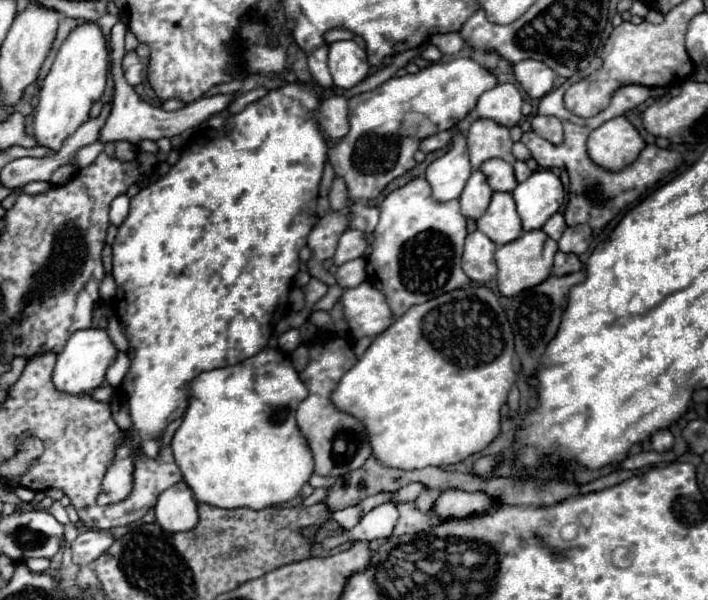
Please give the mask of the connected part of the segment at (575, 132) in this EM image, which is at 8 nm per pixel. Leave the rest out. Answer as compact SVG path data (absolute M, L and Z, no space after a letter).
M595 57L589 67L585 71L575 73L573 77L569 77L561 87L557 87L555 91L547 93L541 101L539 101L539 115L551 115L557 117L563 123L563 131L565 131L565 139L559 145L553 145L551 141L539 137L537 133L523 133L521 141L529 147L533 159L543 167L543 169L551 169L551 167L565 167L571 179L571 187L569 187L569 203L565 209L565 221L567 225L575 225L575 223L589 223L593 229L601 229L605 227L621 209L625 209L631 201L635 201L637 197L641 197L653 183L657 183L659 179L665 177L665 173L677 169L683 161L681 153L673 151L673 149L661 149L657 145L647 145L643 155L637 157L637 161L633 165L629 165L627 169L621 169L617 173L605 171L601 167L597 167L589 157L587 157L587 147L585 147L585 137L599 127L599 123L605 123L607 119L613 119L617 115L623 113L623 103L643 103L649 97L649 89L643 85L625 85L621 87L613 99L611 105L601 111L599 115L591 117L591 119L583 119L577 117L573 113L569 113L563 105L563 93L565 89L569 89L575 81L579 81L581 77L589 75L591 71L601 67L601 59Z

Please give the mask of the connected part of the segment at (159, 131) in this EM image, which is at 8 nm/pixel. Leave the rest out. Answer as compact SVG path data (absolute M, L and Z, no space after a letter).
M119 21L115 23L115 27L111 29L111 77L115 81L115 99L113 99L113 109L111 109L111 115L109 119L105 121L105 127L101 129L99 133L99 139L103 143L109 143L109 141L131 141L133 145L143 141L143 139L151 139L151 141L157 141L161 137L173 137L173 135L181 135L189 129L197 129L201 127L205 121L209 121L211 117L223 113L231 103L233 99L237 97L235 93L231 95L213 95L213 97L201 97L177 111L165 111L163 107L155 107L155 105L149 105L147 101L143 101L131 85L125 83L125 77L123 77L123 71L121 71L121 59L125 55L125 23Z

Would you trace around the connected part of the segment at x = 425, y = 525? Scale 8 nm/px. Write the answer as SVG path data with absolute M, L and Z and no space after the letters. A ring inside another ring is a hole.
M397 503L399 507L399 523L397 523L397 535L403 533L419 533L419 531L427 531L431 529L435 523L431 519L431 511L429 513L419 513L413 503Z

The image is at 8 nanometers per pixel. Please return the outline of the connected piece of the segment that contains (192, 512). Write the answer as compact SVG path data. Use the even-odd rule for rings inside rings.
M179 481L159 495L155 505L155 521L163 531L181 533L197 525L197 501L185 481Z

